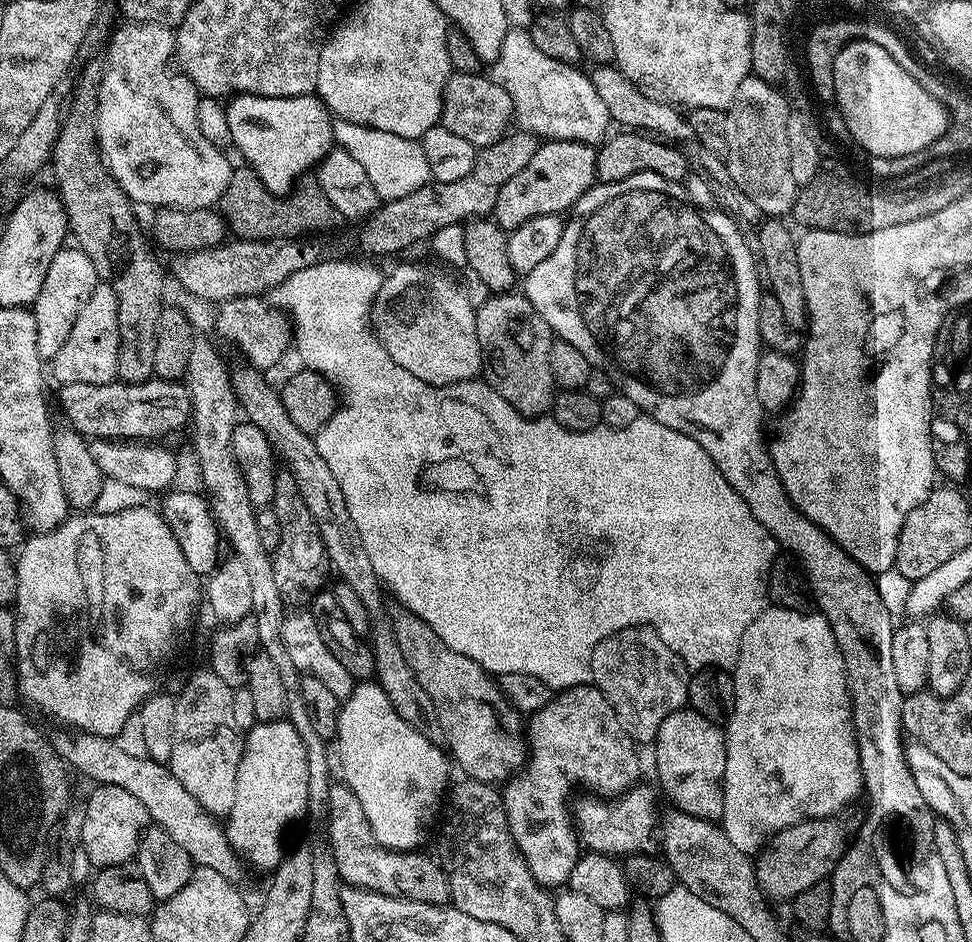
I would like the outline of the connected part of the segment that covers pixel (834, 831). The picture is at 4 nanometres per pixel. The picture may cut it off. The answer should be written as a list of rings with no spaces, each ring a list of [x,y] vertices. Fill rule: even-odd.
[[[839,819],[803,820],[783,828],[765,843],[755,857],[756,877],[760,889],[773,901],[791,902],[802,890],[828,880],[850,843],[850,832],[839,824]]]

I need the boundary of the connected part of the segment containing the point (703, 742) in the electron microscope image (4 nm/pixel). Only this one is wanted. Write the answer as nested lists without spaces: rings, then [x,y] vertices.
[[[691,706],[670,714],[658,726],[654,741],[656,748],[656,776],[664,792],[675,807],[694,818],[719,821],[724,801],[724,775],[726,774],[726,732],[721,725],[710,722]]]

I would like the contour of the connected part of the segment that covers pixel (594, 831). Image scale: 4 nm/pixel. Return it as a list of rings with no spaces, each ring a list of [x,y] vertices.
[[[633,786],[615,798],[597,798],[584,794],[574,804],[574,831],[583,847],[604,856],[623,858],[633,854],[644,854],[658,836],[658,812],[656,796],[648,788]]]

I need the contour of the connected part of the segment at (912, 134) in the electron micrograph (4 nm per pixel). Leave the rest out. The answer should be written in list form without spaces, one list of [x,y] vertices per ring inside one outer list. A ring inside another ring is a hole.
[[[866,40],[850,41],[838,50],[833,64],[833,93],[835,107],[840,109],[840,120],[852,135],[853,141],[870,154],[882,158],[918,155],[946,134],[949,116],[936,96],[931,96],[882,48]]]

